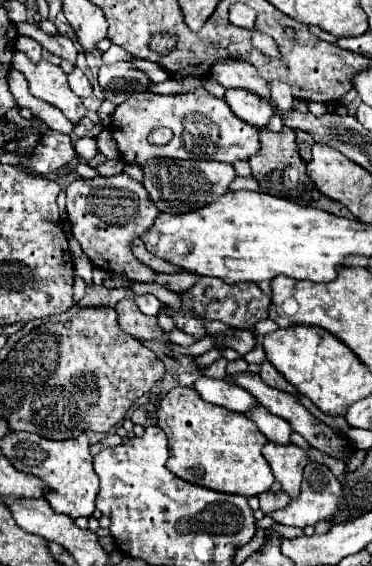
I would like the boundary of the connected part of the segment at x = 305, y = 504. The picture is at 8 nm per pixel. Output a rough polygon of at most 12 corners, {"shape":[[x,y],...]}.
{"shape":[[310,459],[300,497],[272,519],[300,529],[338,511],[342,485]]}

